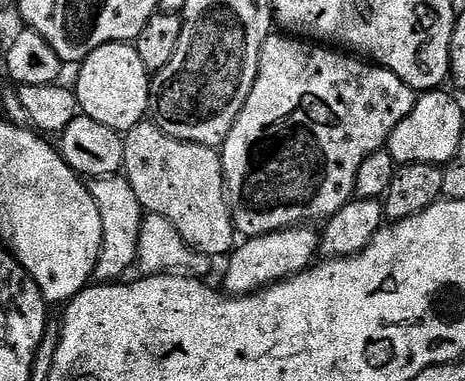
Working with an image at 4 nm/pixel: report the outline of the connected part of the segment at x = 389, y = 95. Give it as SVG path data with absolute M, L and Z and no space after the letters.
M282 32L271 33L260 48L258 75L252 84L252 92L248 96L244 108L238 113L236 124L226 137L224 149L221 151L222 173L226 179L228 201L235 231L246 238L258 238L262 234L289 230L294 226L318 224L314 222L325 223L355 197L354 185L357 173L360 172L360 166L364 164L368 156L381 151L389 143L391 132L396 128L396 124L400 124L400 120L404 120L404 116L408 116L408 112L412 112L415 101L415 90L408 84L404 84L404 80L400 80L400 76L396 76L391 70L385 70L382 66L375 66L361 57L339 52L334 48L315 48L309 41L297 36L287 36Z

